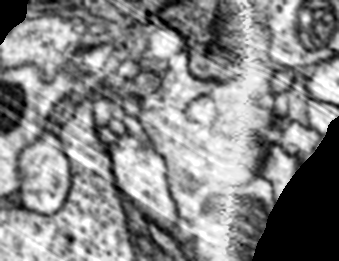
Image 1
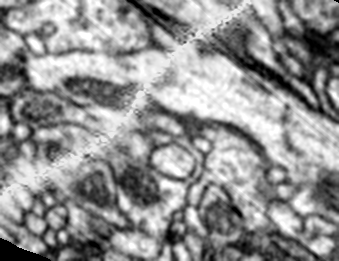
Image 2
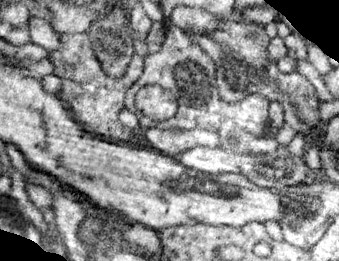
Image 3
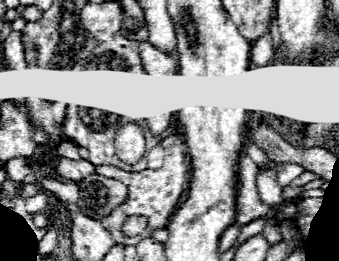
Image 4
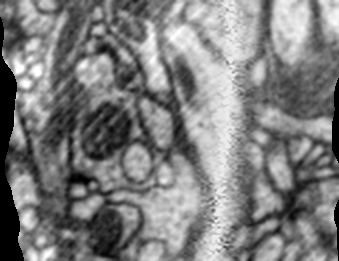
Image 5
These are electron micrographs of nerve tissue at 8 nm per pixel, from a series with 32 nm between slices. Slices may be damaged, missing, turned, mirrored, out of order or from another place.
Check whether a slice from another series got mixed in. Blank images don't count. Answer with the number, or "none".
1

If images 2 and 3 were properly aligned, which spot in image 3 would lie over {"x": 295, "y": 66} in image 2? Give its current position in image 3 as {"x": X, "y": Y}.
{"x": 31, "y": 193}

